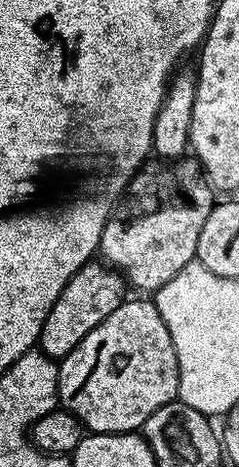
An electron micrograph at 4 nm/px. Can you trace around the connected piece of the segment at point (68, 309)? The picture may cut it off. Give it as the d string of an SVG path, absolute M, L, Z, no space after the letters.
M93 260L88 262L74 276L70 276L70 284L62 288L62 296L54 300L54 308L50 308L50 316L46 316L46 324L40 333L39 349L43 350L49 358L59 360L76 347L114 308L118 308L125 302L126 283L117 272L107 264Z

